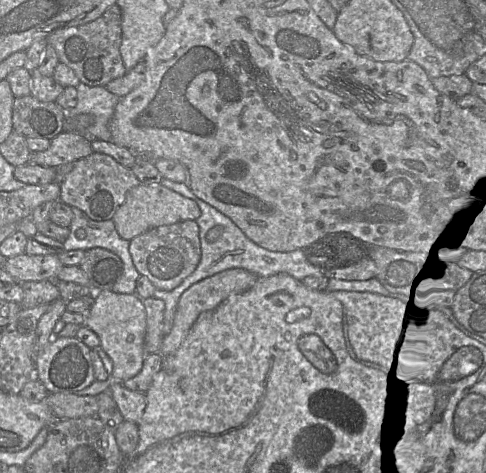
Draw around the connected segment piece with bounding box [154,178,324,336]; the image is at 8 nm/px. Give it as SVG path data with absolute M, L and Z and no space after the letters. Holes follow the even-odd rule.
M163 178L161 185L195 201L201 210L200 217L195 220L200 230L199 235L202 251L200 263L198 264L195 271L186 277L173 290L165 291L157 289L154 293L155 298L161 299L165 303L163 323L163 332L165 336L169 334L172 329L177 304L184 291L186 291L193 284L219 272L233 268L241 268L254 273L259 277L267 277L278 273L286 273L300 281L303 281L303 279L307 276L324 277L322 271L307 260L303 249L296 249L291 252L276 252L265 249L253 242L228 216L224 215L213 206L198 198L191 191L187 183L178 183ZM217 225L220 225L224 228L224 233L217 241L209 242L207 240L207 233L212 227Z

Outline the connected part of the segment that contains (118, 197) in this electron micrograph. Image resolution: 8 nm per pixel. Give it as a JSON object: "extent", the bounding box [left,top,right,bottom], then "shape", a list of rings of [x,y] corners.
{"extent":[59,152,140,221],"shape":[[[94,152],[74,162],[73,169],[61,178],[59,200],[80,209],[94,221],[107,221],[113,219],[125,202],[128,192],[139,184],[140,181],[131,169],[124,167],[109,155]]]}

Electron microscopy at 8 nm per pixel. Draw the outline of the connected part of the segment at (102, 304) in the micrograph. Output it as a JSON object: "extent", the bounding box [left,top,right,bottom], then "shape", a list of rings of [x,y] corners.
{"extent":[85,290,146,382],"shape":[[[112,290],[95,292],[85,325],[97,334],[101,340],[100,346],[112,360],[114,382],[124,382],[142,370],[146,356],[146,323],[143,300],[136,293],[121,294]]]}

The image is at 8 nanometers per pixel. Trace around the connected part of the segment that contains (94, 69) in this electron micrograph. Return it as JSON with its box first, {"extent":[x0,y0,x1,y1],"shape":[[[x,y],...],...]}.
{"extent":[47,4,127,87],"shape":[[[117,4],[87,24],[61,28],[47,37],[47,44],[54,48],[59,62],[71,68],[80,82],[88,86],[105,87],[110,81],[124,76],[127,70],[120,53],[121,43],[121,9]]]}

